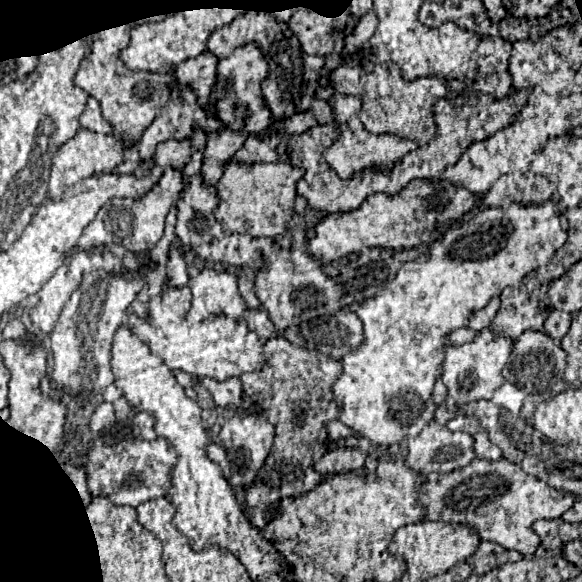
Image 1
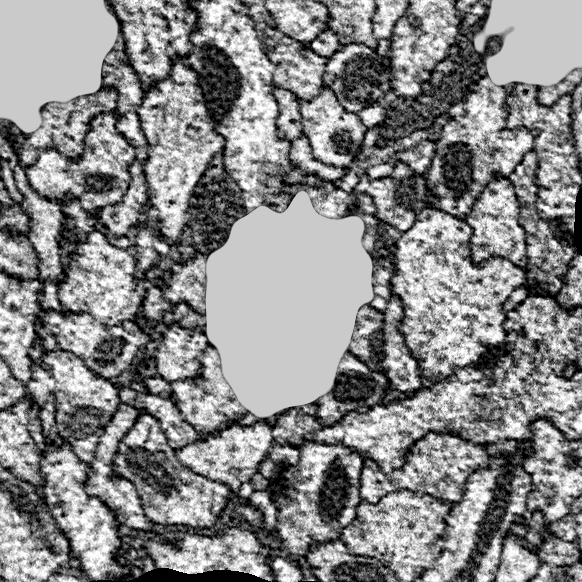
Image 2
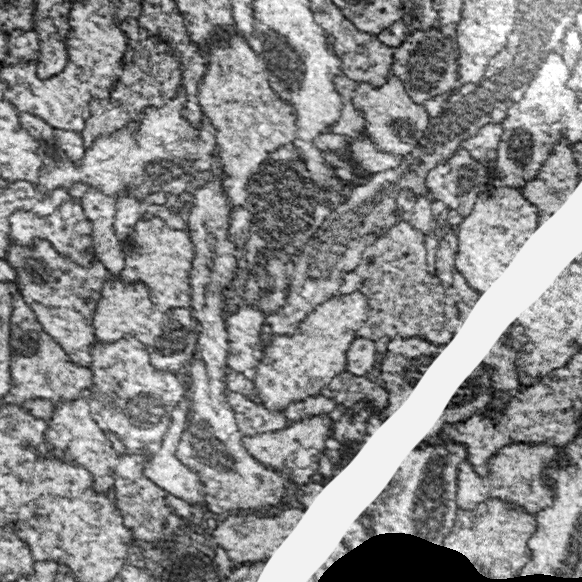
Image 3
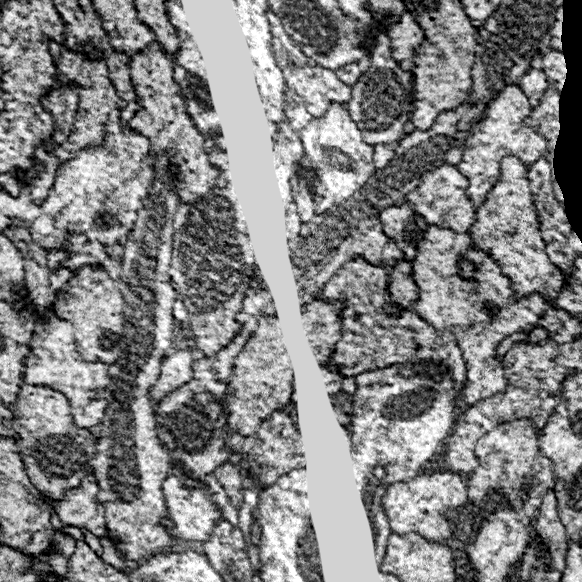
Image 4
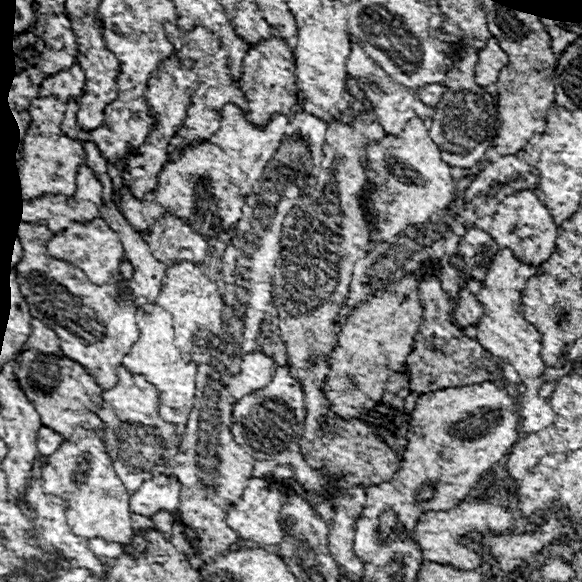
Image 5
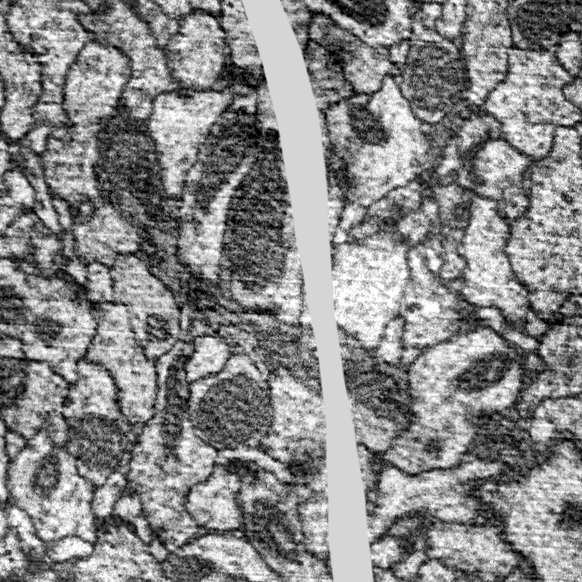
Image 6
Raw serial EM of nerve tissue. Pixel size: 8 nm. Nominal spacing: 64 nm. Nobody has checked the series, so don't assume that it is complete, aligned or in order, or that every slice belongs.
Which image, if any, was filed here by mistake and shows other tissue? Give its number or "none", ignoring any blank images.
none

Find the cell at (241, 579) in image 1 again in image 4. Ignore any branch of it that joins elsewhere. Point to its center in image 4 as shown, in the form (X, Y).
(426, 505)

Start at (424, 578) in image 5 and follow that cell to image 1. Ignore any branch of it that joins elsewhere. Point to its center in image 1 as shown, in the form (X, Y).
(122, 568)

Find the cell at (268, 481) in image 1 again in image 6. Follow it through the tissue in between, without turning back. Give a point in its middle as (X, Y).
(433, 316)

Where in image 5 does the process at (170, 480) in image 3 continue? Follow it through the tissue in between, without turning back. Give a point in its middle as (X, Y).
(158, 493)

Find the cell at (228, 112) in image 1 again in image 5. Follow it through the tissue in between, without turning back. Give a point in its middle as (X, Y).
(94, 247)

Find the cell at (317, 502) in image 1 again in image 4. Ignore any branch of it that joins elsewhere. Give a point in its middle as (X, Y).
(450, 303)

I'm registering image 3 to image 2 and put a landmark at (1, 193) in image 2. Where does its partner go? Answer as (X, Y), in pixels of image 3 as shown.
(61, 184)

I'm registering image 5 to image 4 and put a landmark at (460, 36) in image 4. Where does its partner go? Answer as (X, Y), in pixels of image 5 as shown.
(543, 67)

